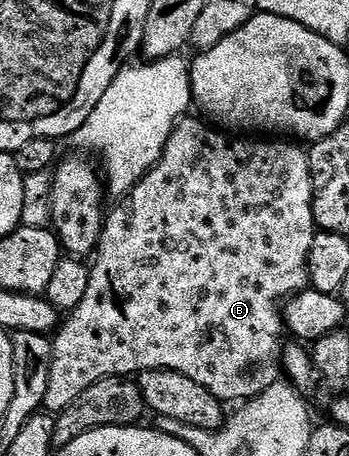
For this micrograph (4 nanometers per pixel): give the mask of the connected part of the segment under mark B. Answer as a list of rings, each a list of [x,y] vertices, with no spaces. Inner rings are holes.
[[[186,117],[178,121],[164,153],[161,154],[161,160],[118,202],[121,204],[114,211],[110,210],[106,214],[105,223],[101,226],[101,239],[95,252],[97,264],[92,264],[91,282],[87,284],[87,297],[79,301],[74,311],[68,312],[66,319],[69,320],[66,323],[64,320],[52,336],[53,360],[51,381],[47,384],[45,398],[46,412],[59,413],[67,409],[67,405],[74,403],[82,393],[87,393],[87,389],[91,389],[95,381],[103,381],[112,375],[137,377],[143,371],[183,373],[191,377],[191,381],[203,385],[207,393],[222,401],[248,401],[263,393],[263,389],[271,389],[271,385],[275,385],[282,378],[281,338],[286,338],[287,335],[283,304],[309,287],[307,257],[311,253],[311,241],[319,230],[313,219],[313,182],[309,168],[309,152],[304,146],[293,141],[274,141],[269,137],[238,137],[210,125],[204,118],[201,119]]]

